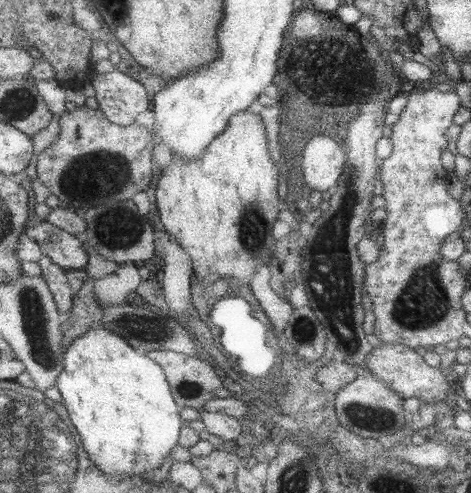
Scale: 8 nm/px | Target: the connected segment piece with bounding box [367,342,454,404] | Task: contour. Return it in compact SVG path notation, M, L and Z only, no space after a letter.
M383 343L380 347L374 348L374 351L368 354L367 366L375 376L403 398L415 396L422 404L431 400L442 401L454 390L453 382L441 374L440 368L431 368L429 364L425 364L425 360L415 352L415 349L401 343Z

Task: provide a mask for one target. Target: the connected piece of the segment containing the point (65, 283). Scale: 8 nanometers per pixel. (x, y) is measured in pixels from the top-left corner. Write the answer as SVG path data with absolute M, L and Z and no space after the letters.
M42 255L38 264L41 266L43 276L47 279L51 290L54 292L54 299L57 301L58 309L71 317L74 307L74 292L70 281L65 276L62 266L55 264L51 258Z

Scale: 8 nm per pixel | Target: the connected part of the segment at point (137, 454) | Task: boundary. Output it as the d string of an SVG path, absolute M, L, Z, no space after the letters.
M91 329L76 338L65 350L66 365L56 387L61 391L73 424L81 431L84 449L97 466L111 476L147 476L170 458L171 452L180 444L184 427L181 407L173 396L172 387L164 368L147 354L135 352L127 340L107 329Z

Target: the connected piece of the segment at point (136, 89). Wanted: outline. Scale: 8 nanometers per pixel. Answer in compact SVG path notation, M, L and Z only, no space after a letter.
M119 70L96 76L92 81L100 110L109 121L121 126L135 123L137 116L149 111L147 88Z

